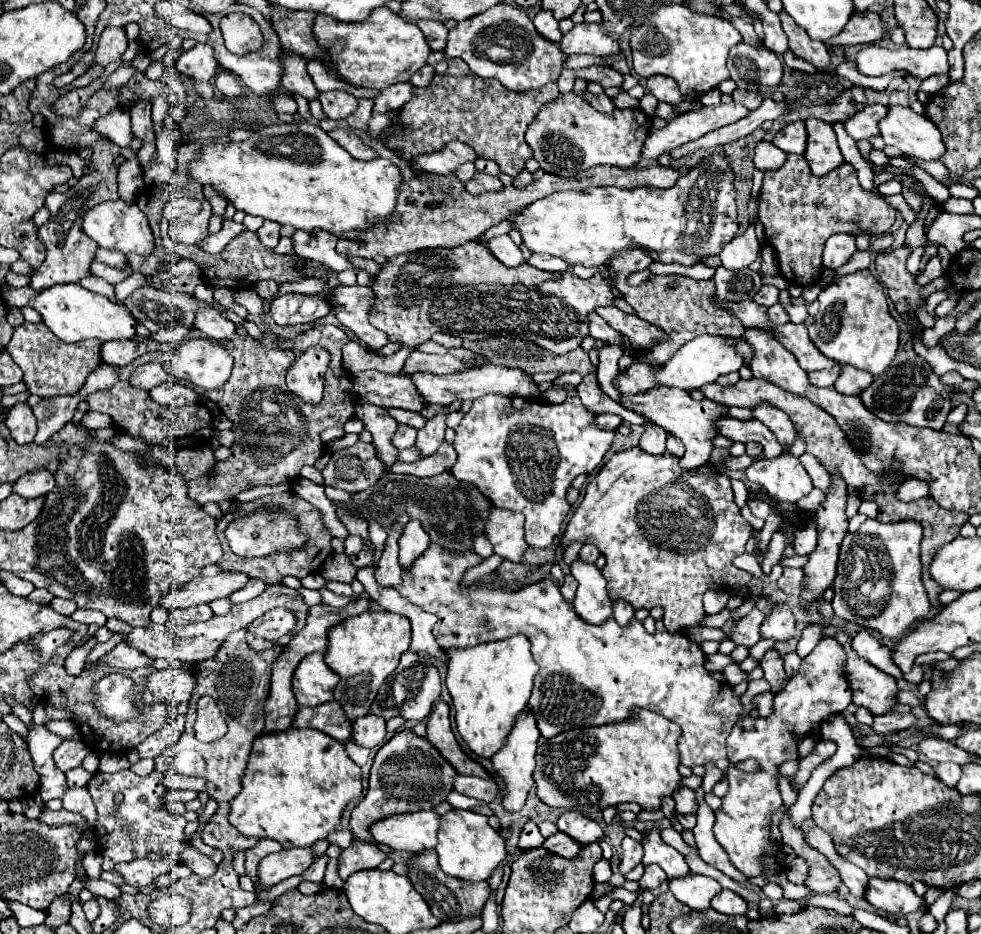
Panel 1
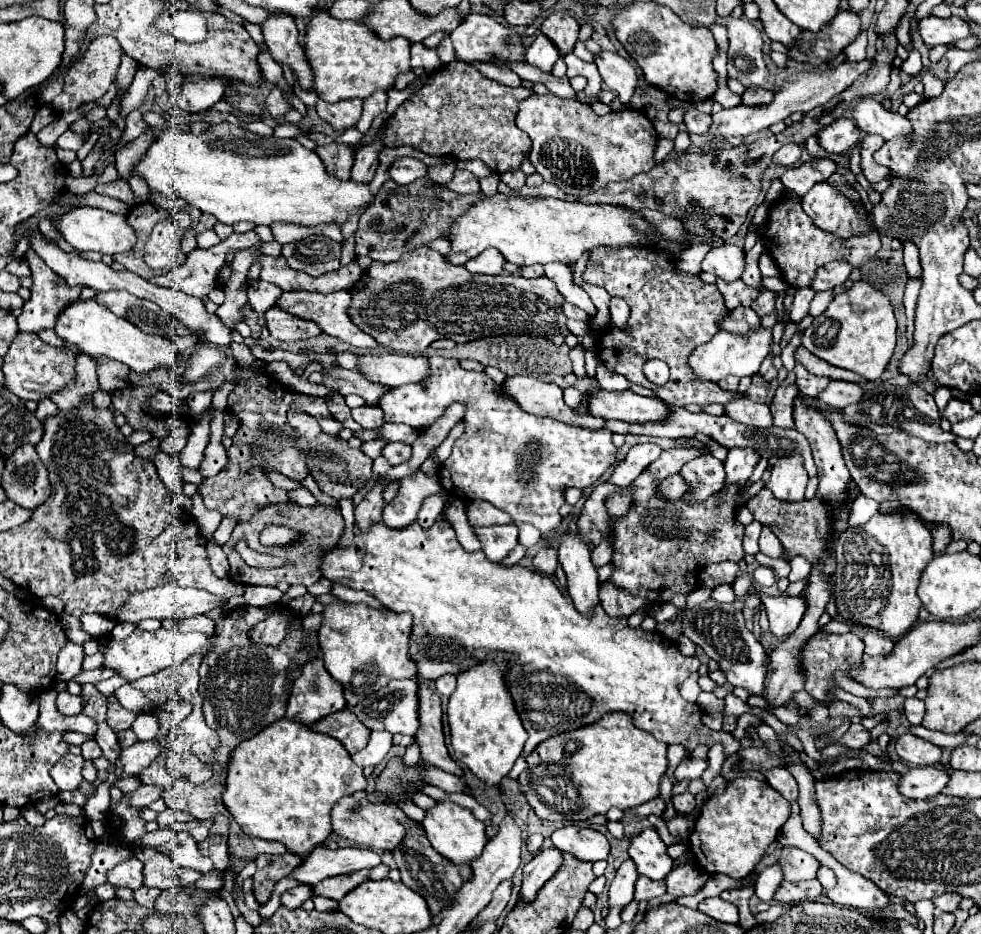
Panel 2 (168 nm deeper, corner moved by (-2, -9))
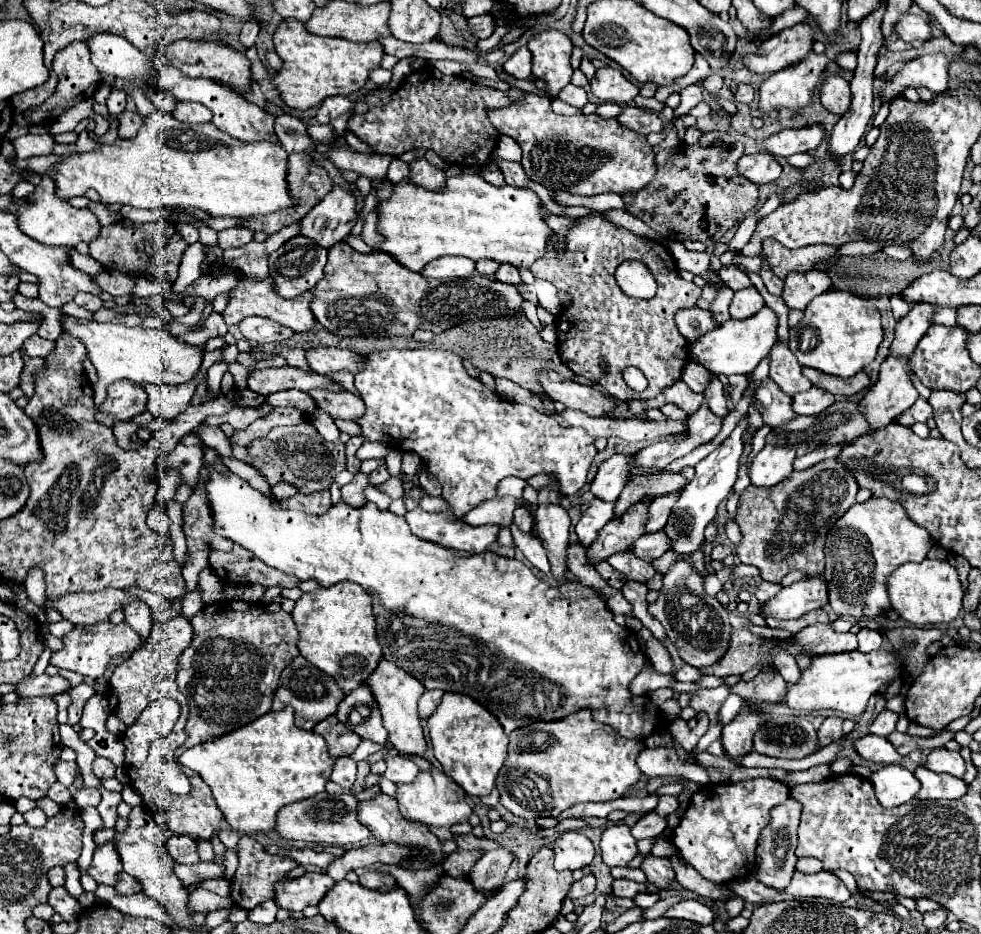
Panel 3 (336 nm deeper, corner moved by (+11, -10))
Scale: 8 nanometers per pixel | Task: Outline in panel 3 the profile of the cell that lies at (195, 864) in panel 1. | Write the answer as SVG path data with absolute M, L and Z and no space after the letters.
M195 888L189 894L189 910L193 910L193 914L209 914L213 910L225 910L231 906L233 902L229 898L217 896L205 888Z

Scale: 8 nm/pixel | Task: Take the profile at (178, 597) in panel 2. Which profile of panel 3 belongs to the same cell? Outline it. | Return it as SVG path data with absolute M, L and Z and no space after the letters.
M99 590L93 594L65 594L65 598L57 598L57 602L49 602L45 596L45 608L57 610L71 624L93 624L107 620L113 610L125 608L135 600L139 598L123 590Z

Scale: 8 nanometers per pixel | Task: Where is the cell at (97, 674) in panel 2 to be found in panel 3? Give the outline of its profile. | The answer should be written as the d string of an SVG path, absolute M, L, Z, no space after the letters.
M41 674L41 676L27 676L21 682L15 684L17 694L19 696L49 696L49 694L57 694L57 692L67 692L69 690L69 682L61 676L49 676L49 674Z

